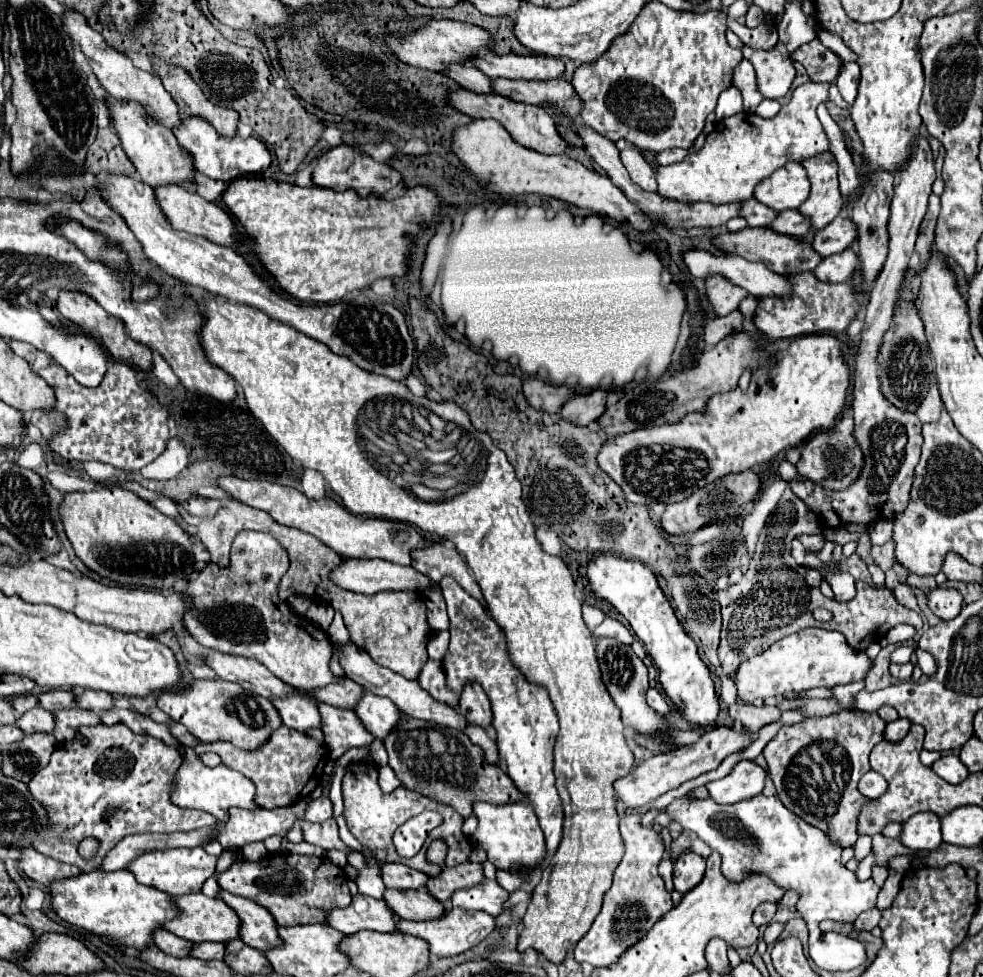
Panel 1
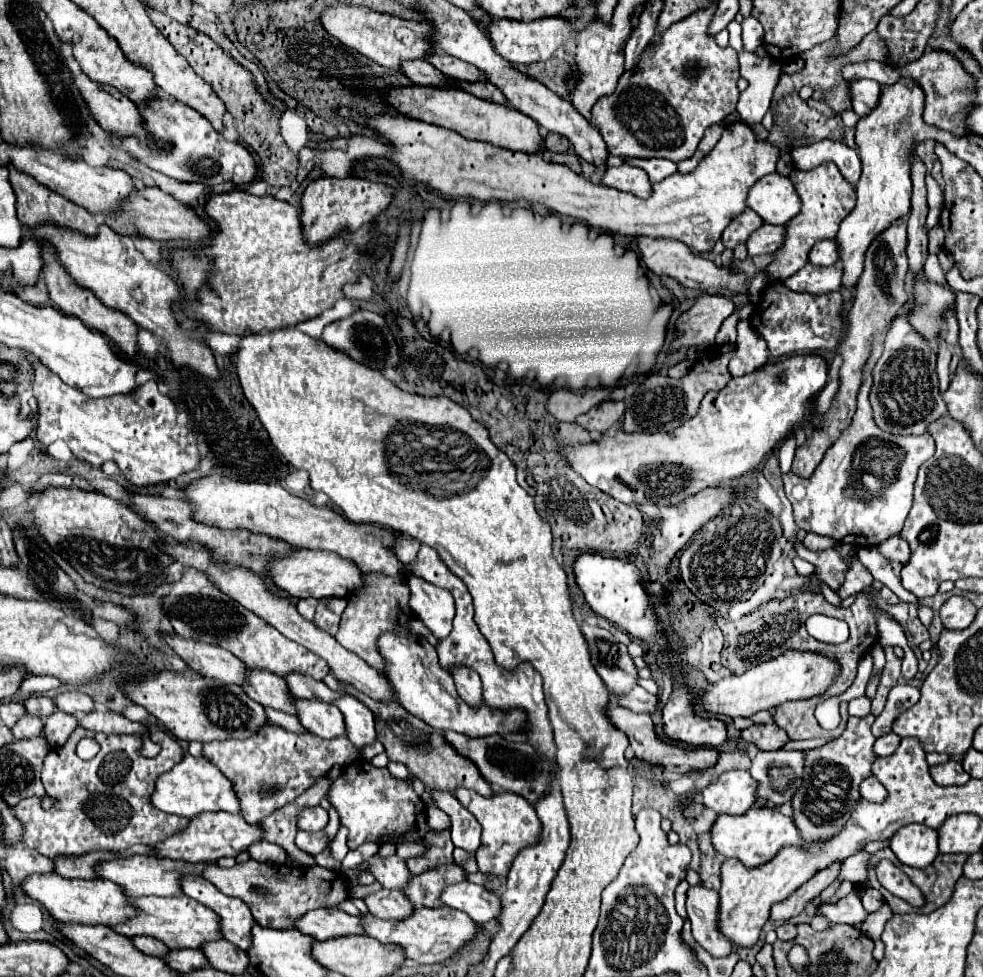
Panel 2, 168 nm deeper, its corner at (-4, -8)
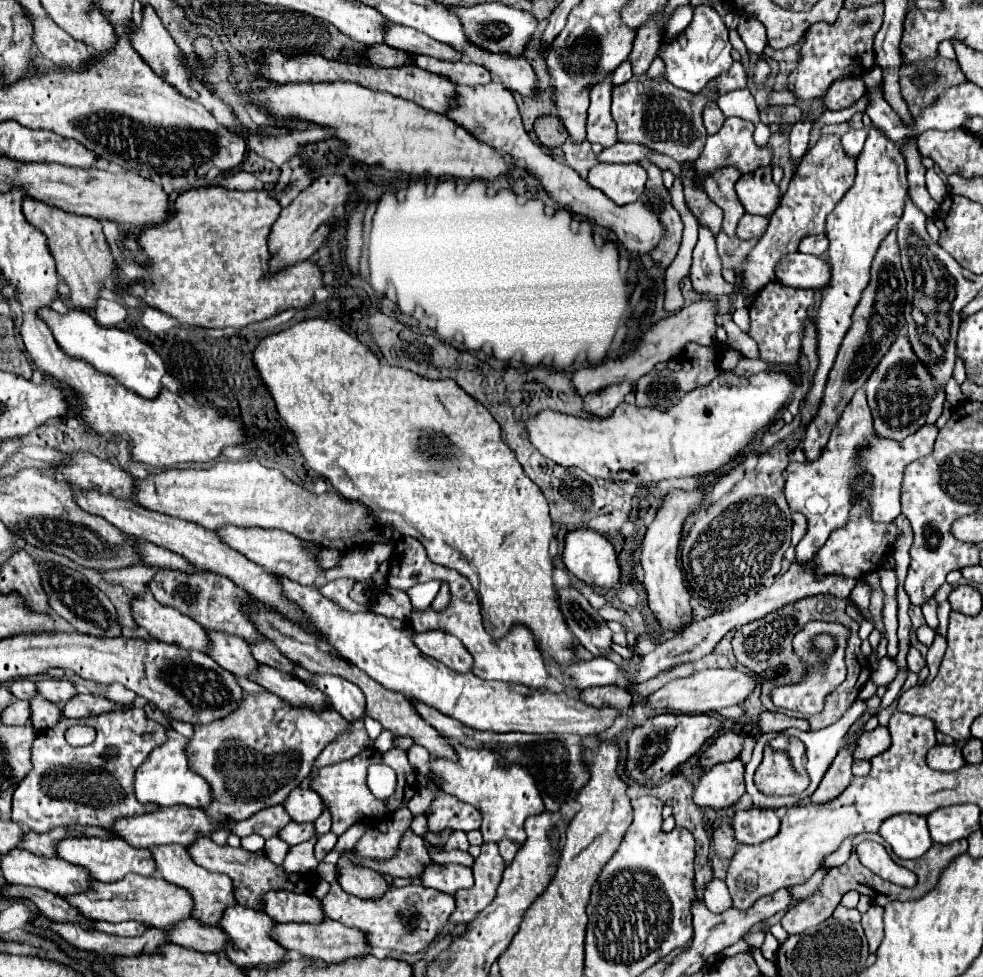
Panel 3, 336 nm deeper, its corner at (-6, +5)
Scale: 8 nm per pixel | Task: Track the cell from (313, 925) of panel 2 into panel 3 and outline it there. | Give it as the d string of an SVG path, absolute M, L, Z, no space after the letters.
M271 890L263 896L265 908L277 922L321 922L325 912L321 912L321 902L314 895L298 894L287 890Z

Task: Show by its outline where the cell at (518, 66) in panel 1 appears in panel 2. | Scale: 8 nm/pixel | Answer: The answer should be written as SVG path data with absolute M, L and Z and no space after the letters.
M431 53L429 57L425 57L425 61L429 61L437 71L441 71L445 77L455 77L459 81L485 81L485 77L479 73L479 69L475 69L473 65L467 65L463 61L459 61L457 57L451 57L447 53Z

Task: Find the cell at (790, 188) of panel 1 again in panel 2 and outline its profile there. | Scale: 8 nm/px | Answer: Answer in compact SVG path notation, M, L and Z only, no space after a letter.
M773 173L773 175L759 179L749 189L747 207L753 209L769 225L785 225L787 221L791 221L791 217L795 217L795 213L799 213L799 197L795 197L795 187L791 187L789 177Z

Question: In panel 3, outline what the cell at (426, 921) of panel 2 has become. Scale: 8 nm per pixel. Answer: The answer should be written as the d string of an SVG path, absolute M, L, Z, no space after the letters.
M320 862L317 874L331 886L329 894L321 900L325 916L345 926L363 930L371 946L379 946L385 950L399 950L409 954L425 950L435 940L439 930L449 922L449 916L455 908L455 896L425 888L421 884L409 884L405 888L397 888L391 884L391 890L385 896L377 900L363 900L347 894L337 884L336 865Z

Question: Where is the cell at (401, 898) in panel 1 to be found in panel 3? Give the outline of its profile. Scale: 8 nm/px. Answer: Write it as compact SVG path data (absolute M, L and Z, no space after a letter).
M349 864L347 868L337 868L337 880L347 894L371 900L377 900L377 896L383 896L391 888L379 872L353 864Z

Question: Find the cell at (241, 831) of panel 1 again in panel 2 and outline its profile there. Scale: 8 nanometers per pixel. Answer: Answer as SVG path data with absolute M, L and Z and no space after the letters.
M199 813L197 817L189 819L189 825L183 831L177 831L175 835L167 837L165 841L159 841L151 845L155 851L155 857L169 857L169 859L183 859L187 863L215 863L219 857L237 857L241 851L247 851L251 843L257 843L261 839L259 825L247 825L241 815L233 813Z

